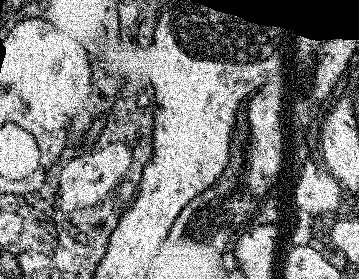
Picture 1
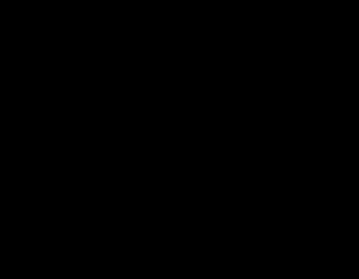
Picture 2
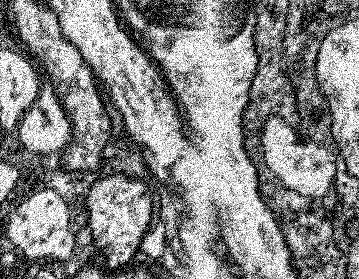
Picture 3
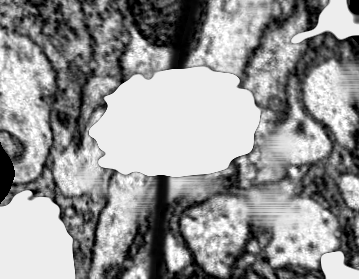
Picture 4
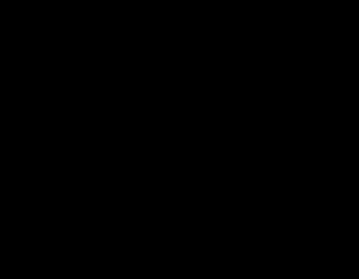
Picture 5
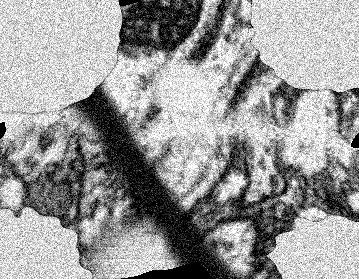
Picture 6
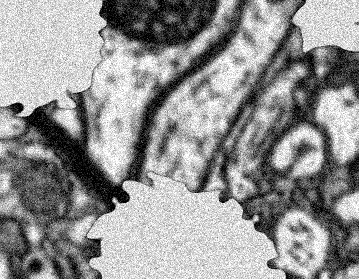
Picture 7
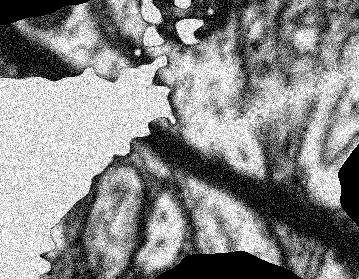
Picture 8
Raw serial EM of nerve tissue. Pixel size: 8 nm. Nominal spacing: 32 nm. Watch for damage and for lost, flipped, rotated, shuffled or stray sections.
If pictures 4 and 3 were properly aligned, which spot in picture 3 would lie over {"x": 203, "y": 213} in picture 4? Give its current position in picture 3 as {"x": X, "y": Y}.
{"x": 129, "y": 195}

